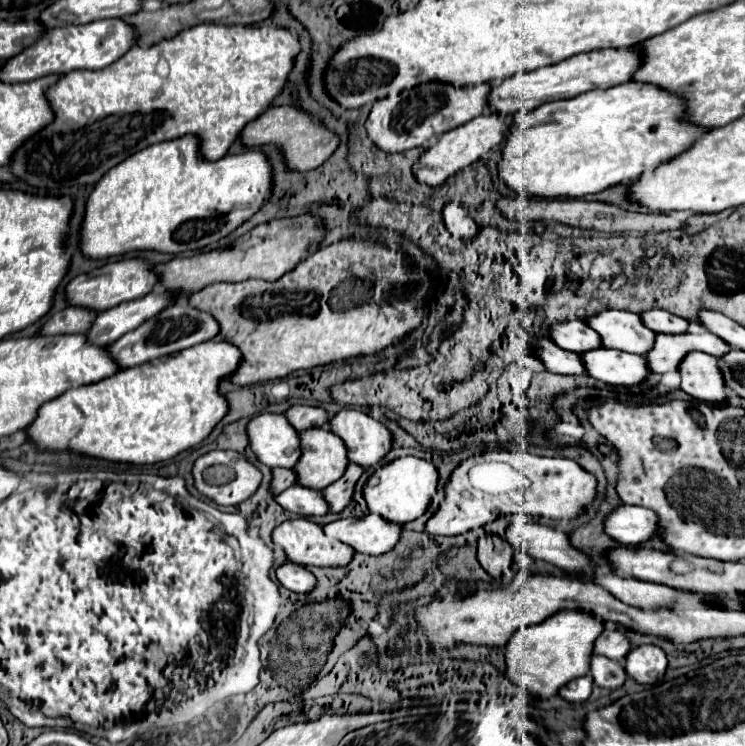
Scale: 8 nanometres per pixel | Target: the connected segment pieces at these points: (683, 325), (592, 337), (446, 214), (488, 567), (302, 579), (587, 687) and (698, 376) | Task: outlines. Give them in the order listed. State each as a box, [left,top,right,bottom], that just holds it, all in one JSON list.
[[641,310,689,334],[551,322,601,354],[443,200,477,238],[477,536,513,580],[275,562,317,594],[559,676,593,702],[679,352,729,404]]

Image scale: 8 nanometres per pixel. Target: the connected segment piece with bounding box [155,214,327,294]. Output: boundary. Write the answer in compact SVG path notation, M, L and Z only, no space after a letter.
M299 214L293 218L279 218L267 224L259 224L245 236L239 236L229 248L195 254L191 258L173 258L171 262L157 264L155 272L161 276L161 286L167 290L181 290L183 294L199 292L215 282L241 282L247 278L261 278L267 282L279 280L291 272L309 252L313 244L325 240L327 228L315 214Z

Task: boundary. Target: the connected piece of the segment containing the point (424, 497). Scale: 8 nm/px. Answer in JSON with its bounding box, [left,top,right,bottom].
[363,456,439,524]

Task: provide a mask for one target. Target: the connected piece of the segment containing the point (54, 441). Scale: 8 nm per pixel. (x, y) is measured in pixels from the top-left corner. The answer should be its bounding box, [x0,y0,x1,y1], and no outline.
[27,340,243,464]

